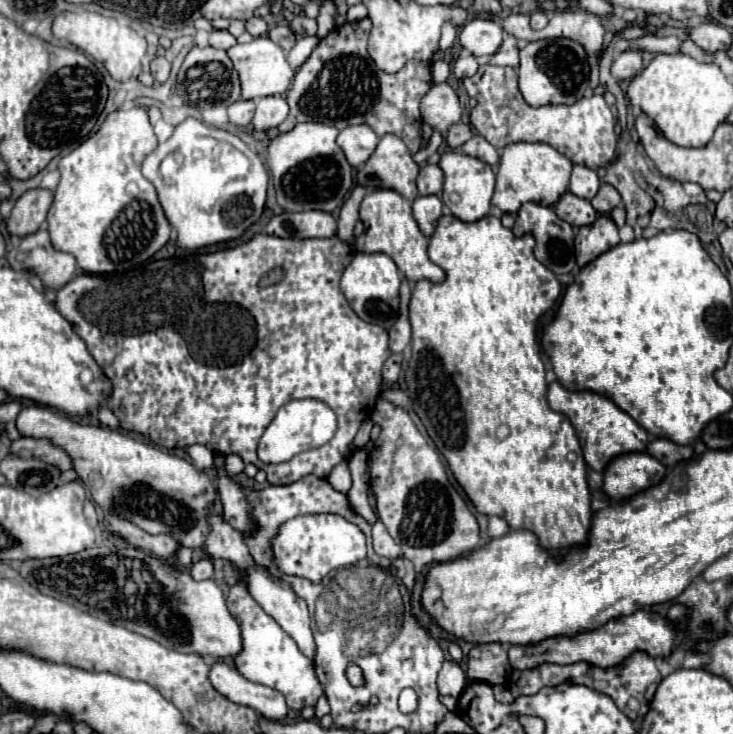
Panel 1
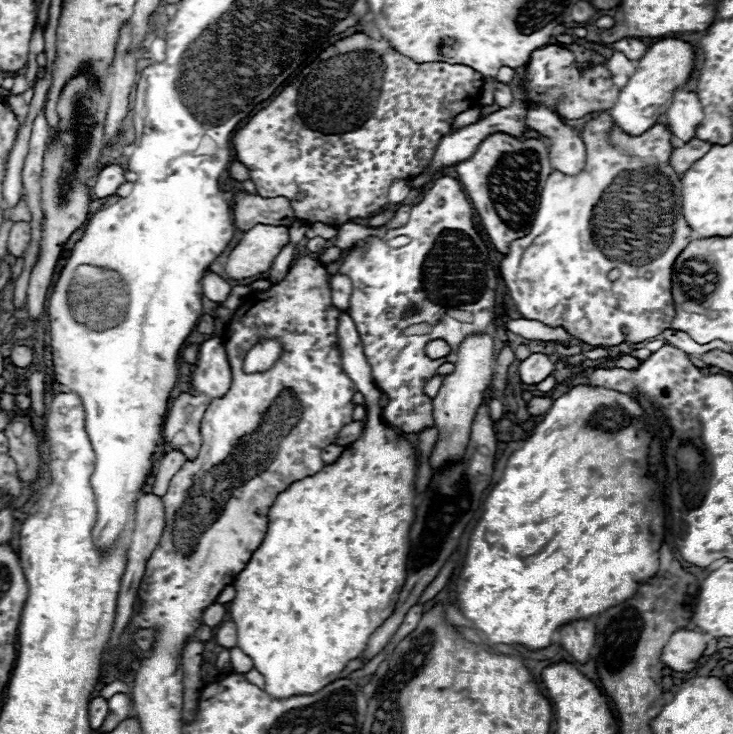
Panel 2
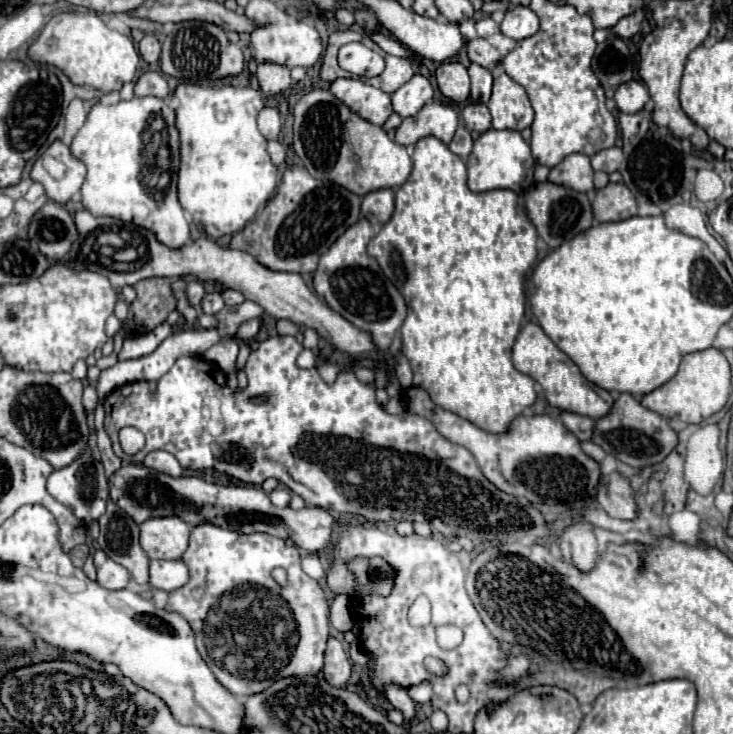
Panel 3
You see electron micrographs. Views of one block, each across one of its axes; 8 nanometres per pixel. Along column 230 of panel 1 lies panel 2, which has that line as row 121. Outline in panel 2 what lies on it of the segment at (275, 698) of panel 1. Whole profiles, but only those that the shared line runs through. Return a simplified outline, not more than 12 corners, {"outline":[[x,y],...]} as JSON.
{"outline":[[674,92],[666,124],[682,142],[696,136],[704,118],[694,92]]}

